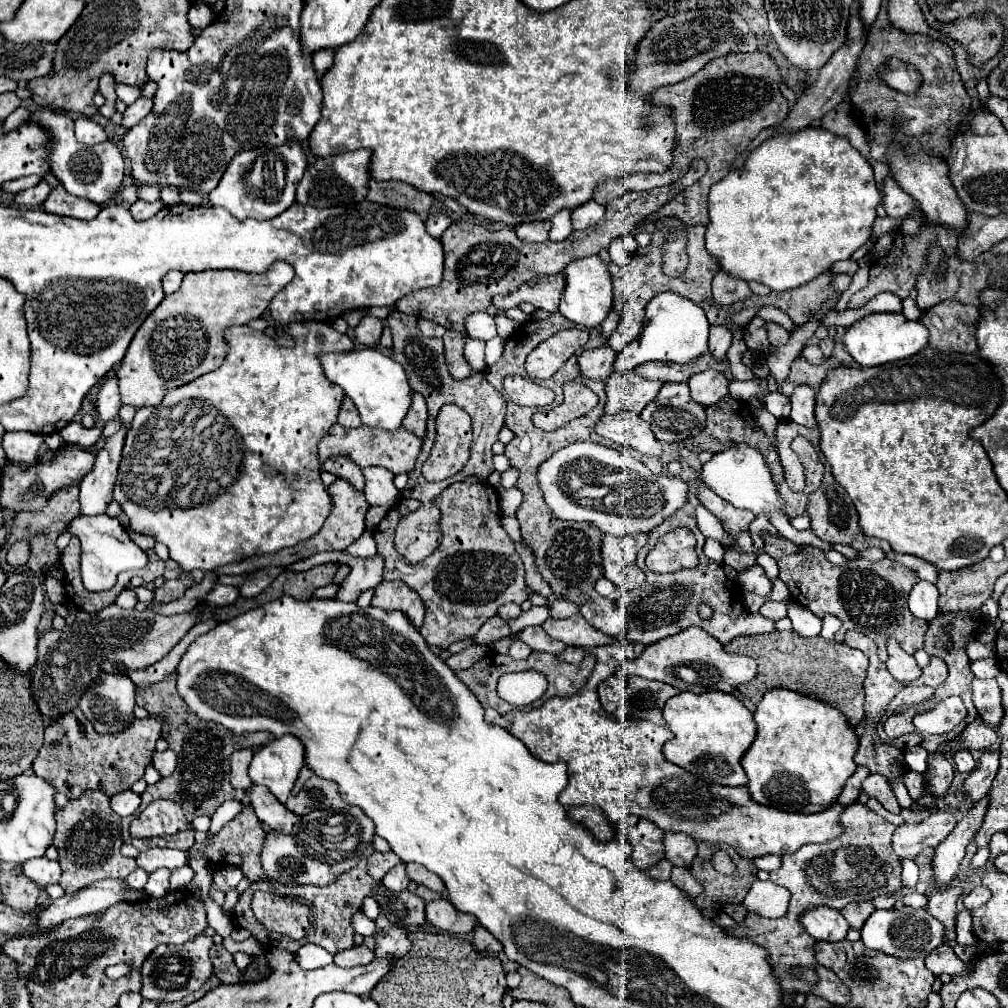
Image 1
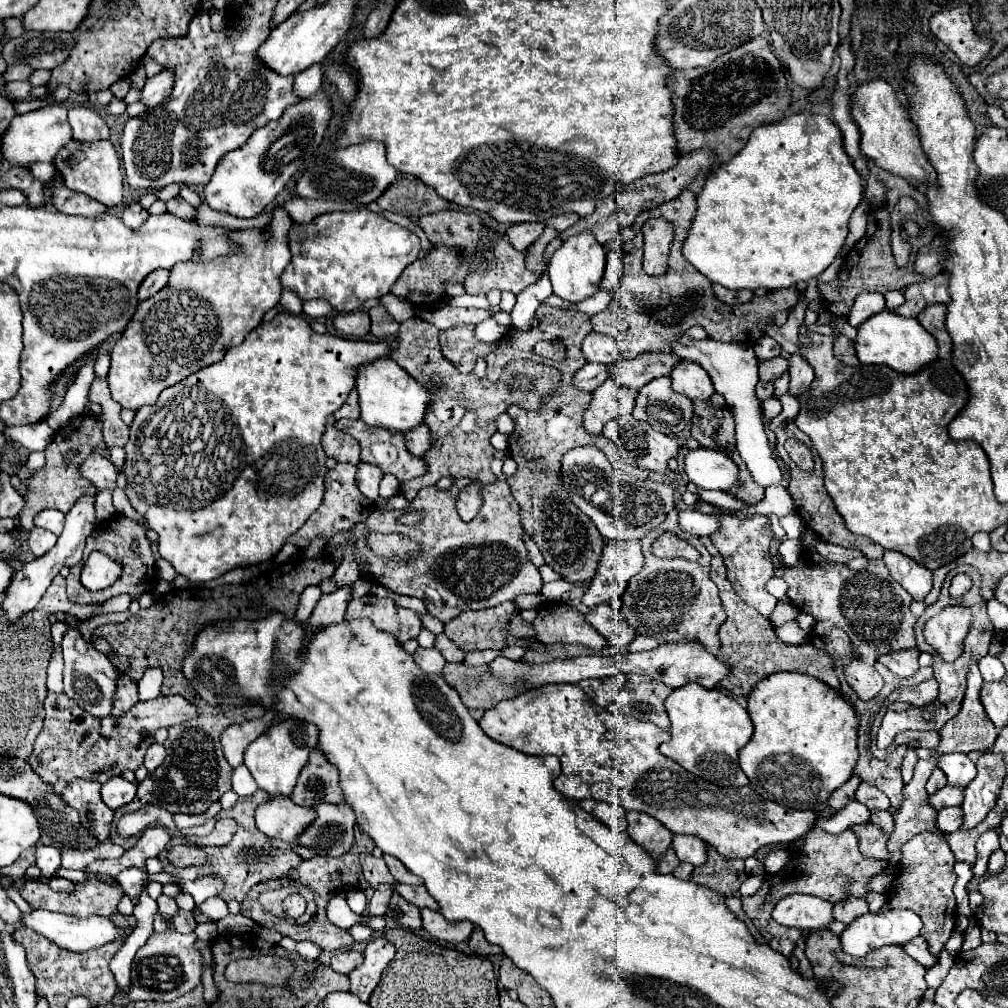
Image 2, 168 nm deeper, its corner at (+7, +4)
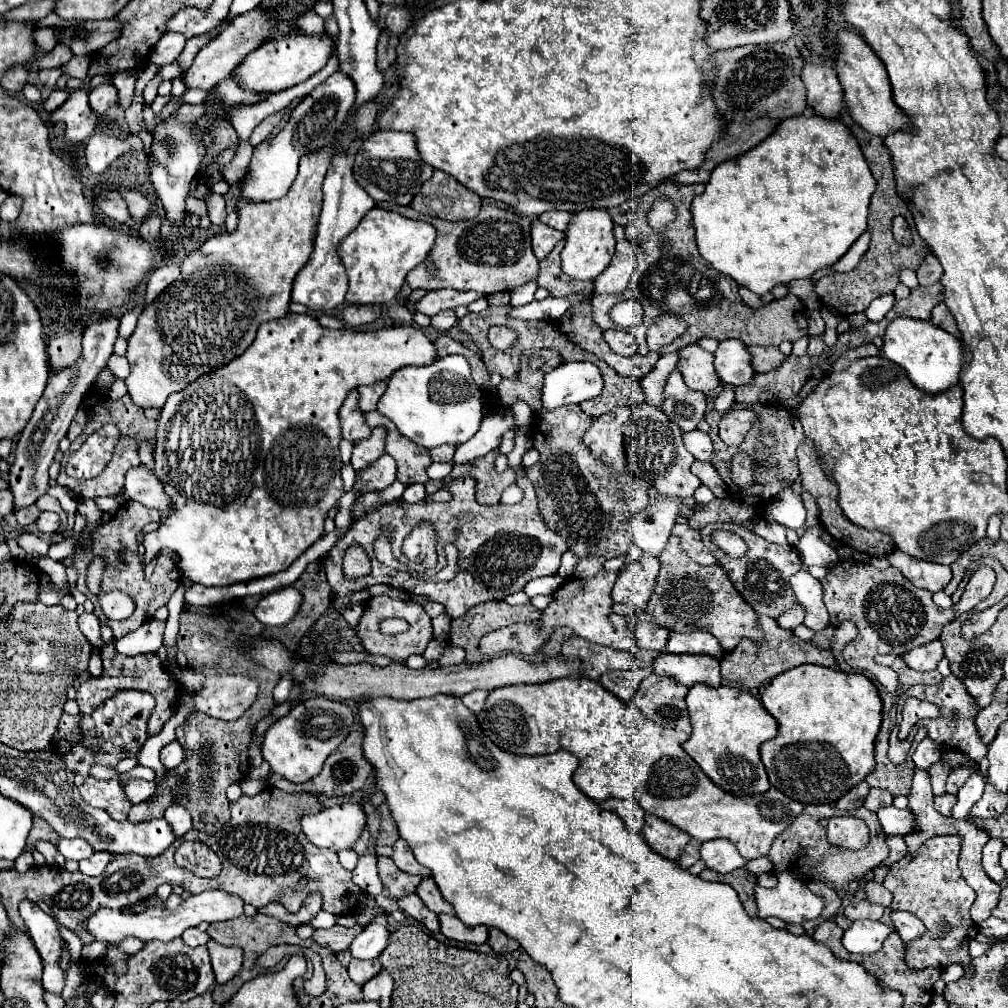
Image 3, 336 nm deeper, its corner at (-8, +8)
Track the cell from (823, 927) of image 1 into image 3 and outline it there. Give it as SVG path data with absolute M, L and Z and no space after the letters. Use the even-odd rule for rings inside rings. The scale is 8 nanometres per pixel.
M777 871L777 887L755 887L759 917L779 917L785 923L805 923L817 919L825 909L825 899L813 895L793 873Z

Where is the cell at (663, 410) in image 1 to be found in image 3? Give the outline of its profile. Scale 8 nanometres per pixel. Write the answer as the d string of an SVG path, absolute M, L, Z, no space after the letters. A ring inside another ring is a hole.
M675 369L663 389L663 403L661 411L681 429L681 431L693 431L697 423L705 415L705 401L707 397L699 391L689 389L683 383L683 375L679 369Z

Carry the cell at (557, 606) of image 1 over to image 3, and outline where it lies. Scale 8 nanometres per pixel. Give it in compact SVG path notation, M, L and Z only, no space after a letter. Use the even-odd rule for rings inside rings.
M643 553L639 561L625 563L619 569L617 581L611 591L613 603L625 603L637 611L643 611L651 597L657 573L659 559L651 553Z

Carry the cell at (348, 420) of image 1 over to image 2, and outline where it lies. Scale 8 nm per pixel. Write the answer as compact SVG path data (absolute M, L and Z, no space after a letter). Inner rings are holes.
M350 391L346 403L334 413L334 419L358 419L360 417L360 407L358 407L358 391Z

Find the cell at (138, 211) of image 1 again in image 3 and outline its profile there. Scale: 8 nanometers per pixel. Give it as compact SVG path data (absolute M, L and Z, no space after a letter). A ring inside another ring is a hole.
M151 213L139 227L139 233L141 237L149 239L149 237L157 237L159 235L159 229L161 229L161 217L157 213Z

